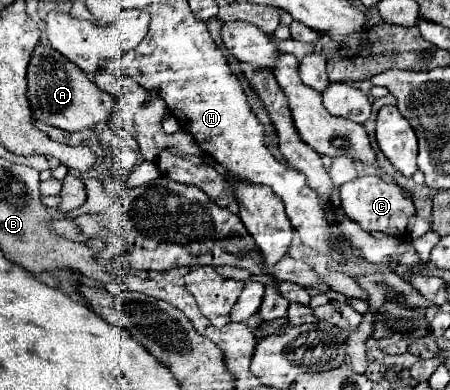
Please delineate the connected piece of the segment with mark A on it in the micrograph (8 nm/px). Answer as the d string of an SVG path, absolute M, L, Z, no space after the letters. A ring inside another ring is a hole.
M43 44L35 46L29 60L27 98L35 120L67 132L95 128L97 124L109 124L115 112L115 98L111 94L99 90L87 78L87 74L79 70L79 66L63 58L63 54L59 54L51 46L43 46Z

